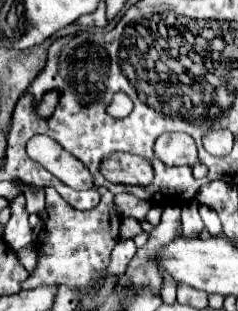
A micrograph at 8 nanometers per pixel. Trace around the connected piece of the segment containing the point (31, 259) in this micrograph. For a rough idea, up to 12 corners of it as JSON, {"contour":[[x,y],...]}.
{"contour":[[33,246],[17,252],[29,272],[37,266],[37,252]]}

